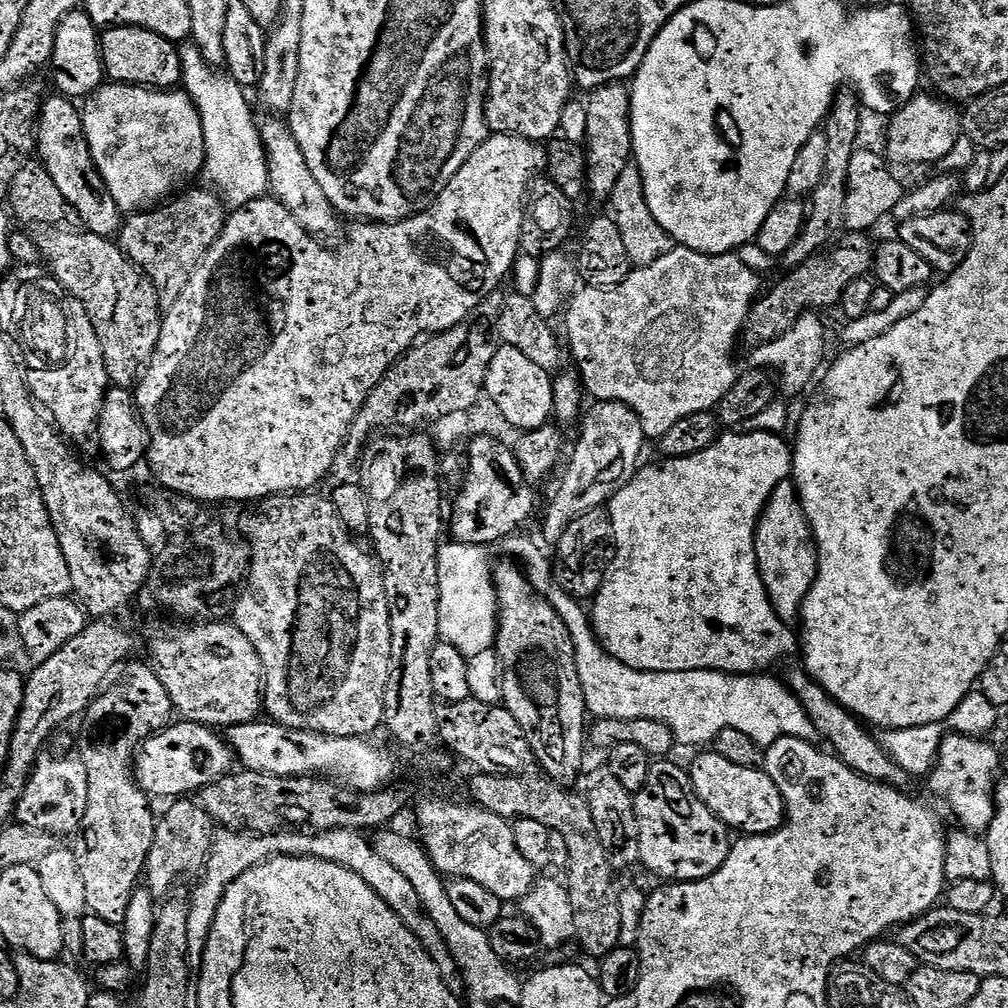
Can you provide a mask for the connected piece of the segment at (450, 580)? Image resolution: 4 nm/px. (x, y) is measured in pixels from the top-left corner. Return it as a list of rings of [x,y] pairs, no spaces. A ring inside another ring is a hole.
[[[441,543],[438,554],[438,630],[440,640],[454,646],[464,657],[493,651],[496,642],[496,627],[500,624],[500,601],[496,599],[494,559],[482,544]]]

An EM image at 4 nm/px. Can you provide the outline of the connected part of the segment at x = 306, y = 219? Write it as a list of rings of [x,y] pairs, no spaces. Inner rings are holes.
[[[268,119],[272,120],[263,121],[260,137],[264,139],[264,150],[268,153],[268,187],[271,195],[282,206],[286,206],[290,214],[294,214],[296,221],[311,236],[325,238],[334,235],[340,228],[341,217],[330,198],[326,198],[322,186],[318,186],[310,166],[306,166],[306,157],[302,155],[302,146],[298,146],[298,138],[294,138],[291,128],[283,119]]]

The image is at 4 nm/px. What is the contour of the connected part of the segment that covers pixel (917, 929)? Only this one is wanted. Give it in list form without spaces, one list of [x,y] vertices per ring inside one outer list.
[[[937,906],[909,924],[901,924],[894,940],[929,968],[962,970],[981,978],[1000,976],[1000,928],[988,924],[988,914],[963,913],[949,906]]]

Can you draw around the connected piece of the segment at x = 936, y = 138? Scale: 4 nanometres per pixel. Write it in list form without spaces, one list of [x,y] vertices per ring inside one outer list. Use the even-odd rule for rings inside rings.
[[[918,94],[891,117],[886,140],[887,153],[885,152],[887,161],[891,165],[930,162],[936,164],[953,149],[954,142],[960,135],[959,115],[948,108],[950,106],[947,103],[937,97],[934,98]]]

